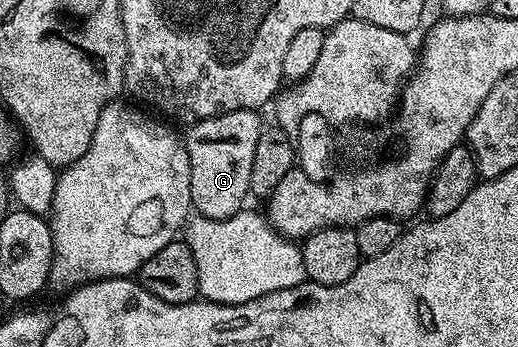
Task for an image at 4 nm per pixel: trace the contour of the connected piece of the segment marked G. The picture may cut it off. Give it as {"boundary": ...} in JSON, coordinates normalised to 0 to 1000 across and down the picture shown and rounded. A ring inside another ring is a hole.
{"boundary":[[[494,317],[469,323],[438,323],[427,334],[407,334],[396,346],[380,346],[359,380],[363,452],[367,455],[367,559],[373,602],[398,628],[427,634],[444,628],[454,611],[473,597],[471,573],[481,573],[486,550],[486,493],[490,490],[492,435],[498,432],[498,398],[506,378],[504,326]]]}

